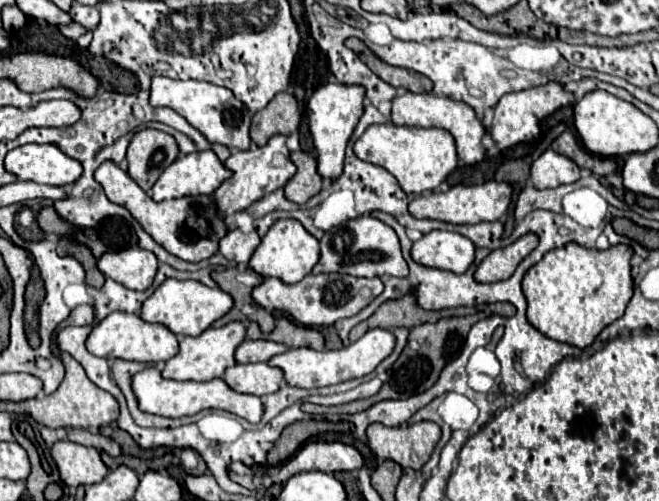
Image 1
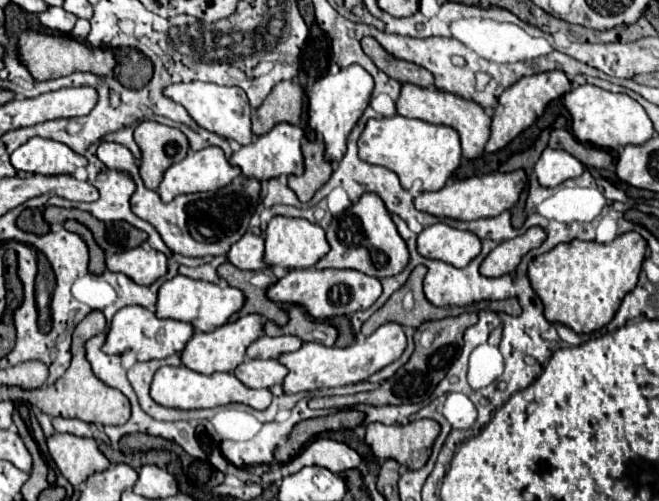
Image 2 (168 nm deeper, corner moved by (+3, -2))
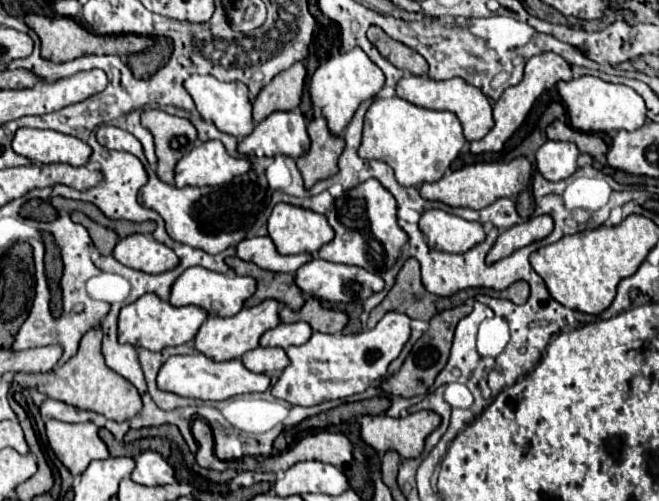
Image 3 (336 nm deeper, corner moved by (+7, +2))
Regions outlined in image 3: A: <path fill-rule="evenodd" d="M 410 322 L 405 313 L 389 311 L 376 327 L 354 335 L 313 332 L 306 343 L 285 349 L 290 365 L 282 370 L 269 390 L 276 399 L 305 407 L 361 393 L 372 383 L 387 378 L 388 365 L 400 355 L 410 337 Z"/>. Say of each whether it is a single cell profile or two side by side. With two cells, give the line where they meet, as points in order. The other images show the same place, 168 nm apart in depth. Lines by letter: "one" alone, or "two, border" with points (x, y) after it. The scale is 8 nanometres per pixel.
A: one

